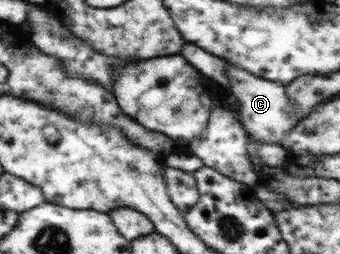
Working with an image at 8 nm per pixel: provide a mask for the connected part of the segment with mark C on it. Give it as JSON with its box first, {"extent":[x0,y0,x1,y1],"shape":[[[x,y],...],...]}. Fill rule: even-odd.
{"extent":[225,63,302,146],"shape":[[[229,63],[225,74],[230,79],[229,93],[235,96],[239,104],[238,119],[242,123],[246,133],[251,134],[257,141],[268,145],[269,143],[283,146],[283,141],[289,131],[293,131],[295,125],[302,121],[301,114],[295,112],[295,106],[287,98],[287,86],[279,82],[271,82],[257,77]]]}

